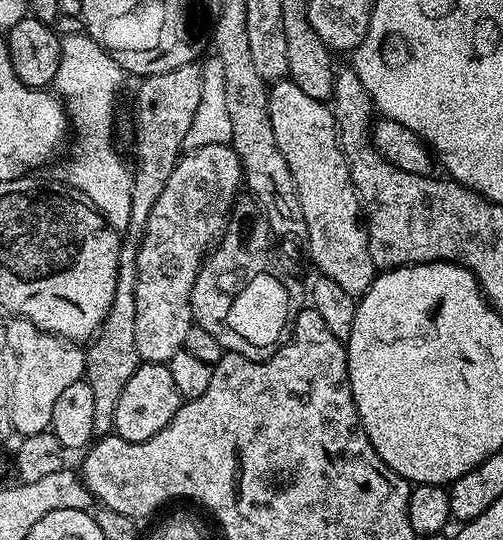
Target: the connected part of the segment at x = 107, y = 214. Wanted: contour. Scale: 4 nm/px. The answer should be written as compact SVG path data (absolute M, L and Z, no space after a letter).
M86 31L74 32L62 37L61 66L57 66L53 88L65 105L74 135L75 132L79 135L79 145L72 150L71 157L64 162L61 180L66 187L73 188L76 193L86 197L94 208L106 218L110 228L120 234L126 233L129 217L133 210L133 172L128 161L126 164L122 154L115 149L115 91L122 86L123 79L125 79L125 73L119 67L119 63L94 38L88 36Z

